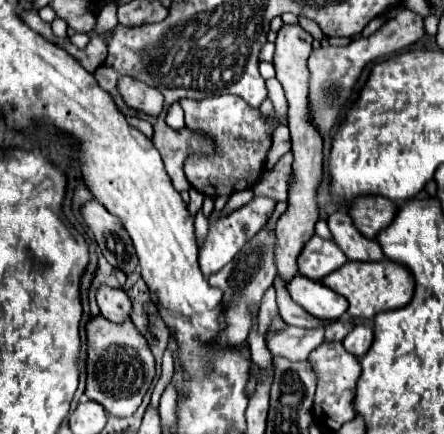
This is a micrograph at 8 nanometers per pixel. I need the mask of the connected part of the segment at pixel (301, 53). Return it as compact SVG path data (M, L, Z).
M283 25L283 29L277 33L275 41L275 71L277 79L285 89L287 101L289 101L289 129L291 129L291 143L293 143L293 173L295 173L295 183L289 189L289 207L287 211L279 217L277 227L275 227L275 265L277 265L277 277L281 277L283 283L289 283L297 273L297 257L301 255L301 249L305 243L313 237L313 227L317 223L317 203L315 203L315 191L321 181L323 173L323 139L313 125L311 119L311 109L309 109L309 69L307 69L307 59L311 53L311 43L313 37L303 31L299 25Z

